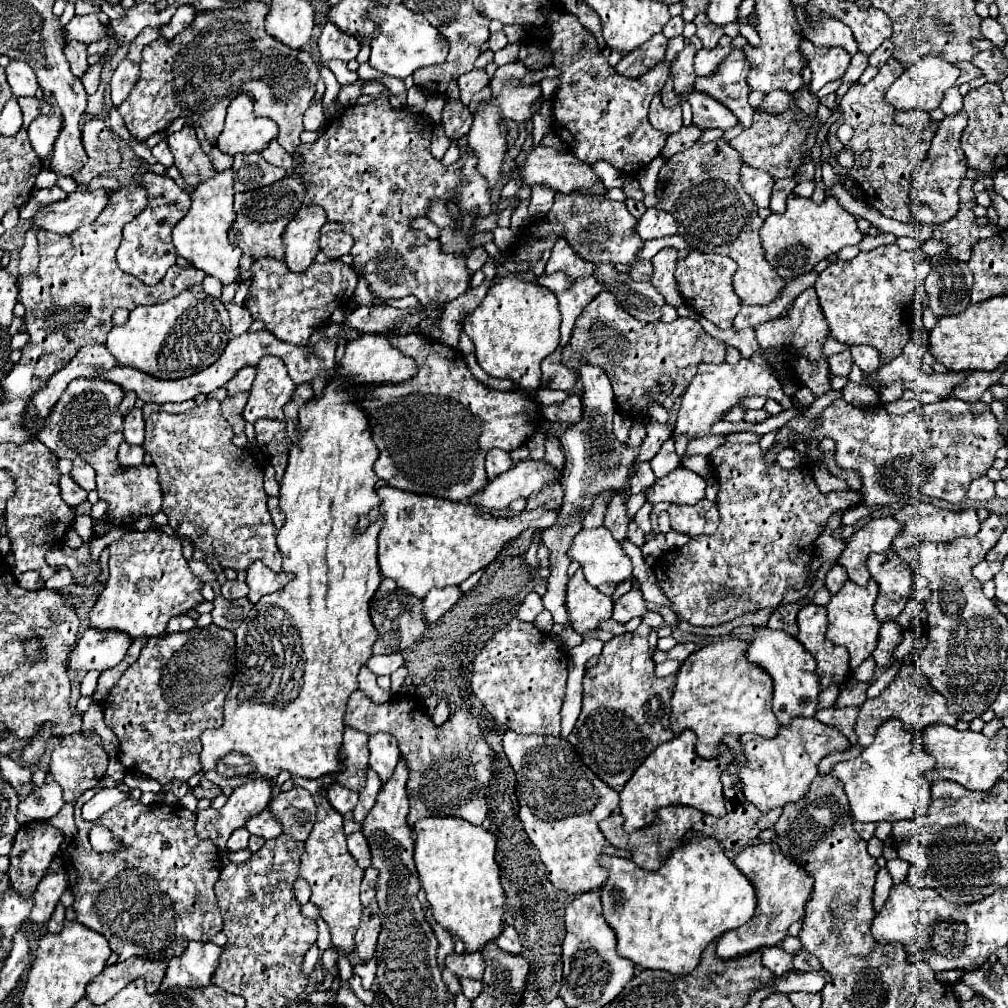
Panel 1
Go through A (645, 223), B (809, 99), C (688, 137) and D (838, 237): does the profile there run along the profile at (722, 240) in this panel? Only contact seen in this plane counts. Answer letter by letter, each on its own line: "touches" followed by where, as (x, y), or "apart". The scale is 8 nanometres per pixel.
A: touches (671, 215)
B: touches (735, 151)
C: touches (681, 151)
D: touches (765, 256)

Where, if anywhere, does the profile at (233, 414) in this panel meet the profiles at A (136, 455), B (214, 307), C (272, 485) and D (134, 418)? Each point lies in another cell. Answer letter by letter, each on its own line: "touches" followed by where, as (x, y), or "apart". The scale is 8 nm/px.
A: apart
B: apart
C: apart
D: apart

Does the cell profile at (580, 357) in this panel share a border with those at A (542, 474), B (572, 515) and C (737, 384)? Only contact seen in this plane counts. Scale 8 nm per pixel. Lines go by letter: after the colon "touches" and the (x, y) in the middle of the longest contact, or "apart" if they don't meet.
A: apart
B: touches (607, 377)
C: touches (695, 374)

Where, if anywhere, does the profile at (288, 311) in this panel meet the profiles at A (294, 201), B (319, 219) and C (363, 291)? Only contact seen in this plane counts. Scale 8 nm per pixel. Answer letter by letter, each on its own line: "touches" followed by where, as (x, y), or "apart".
A: touches (270, 257)
B: touches (294, 271)
C: touches (356, 287)

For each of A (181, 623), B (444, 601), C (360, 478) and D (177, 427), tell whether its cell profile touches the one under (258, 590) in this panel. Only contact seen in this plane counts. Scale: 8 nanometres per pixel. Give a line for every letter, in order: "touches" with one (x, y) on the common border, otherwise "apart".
A: apart
B: apart
C: touches (278, 589)
D: touches (265, 565)

